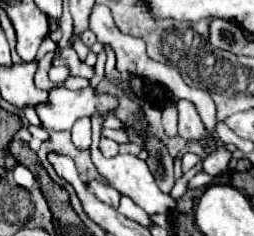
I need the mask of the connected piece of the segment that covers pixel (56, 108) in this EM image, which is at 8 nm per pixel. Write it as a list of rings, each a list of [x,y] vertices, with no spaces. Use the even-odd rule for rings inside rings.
[[[53,87],[49,101],[37,105],[37,115],[49,131],[71,131],[73,123],[81,117],[107,117],[119,105],[115,95],[97,91],[93,87],[69,91],[65,87]]]

